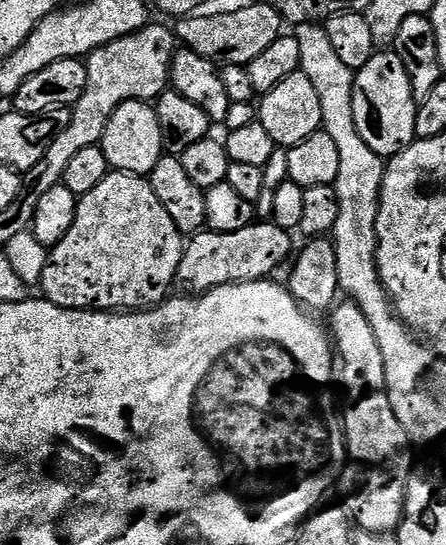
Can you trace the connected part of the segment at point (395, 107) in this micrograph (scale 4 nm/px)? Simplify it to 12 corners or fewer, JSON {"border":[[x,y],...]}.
{"border":[[376,52],[355,71],[353,120],[373,152],[416,141],[401,56]]}

